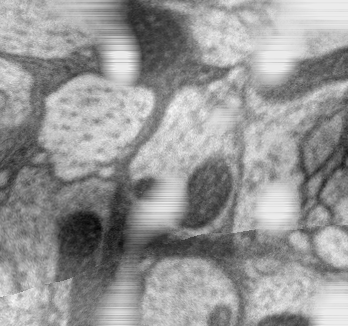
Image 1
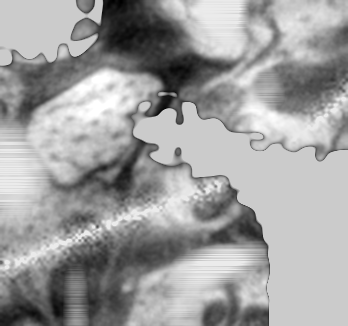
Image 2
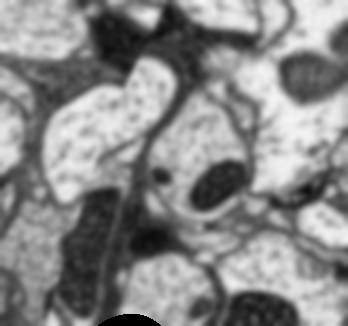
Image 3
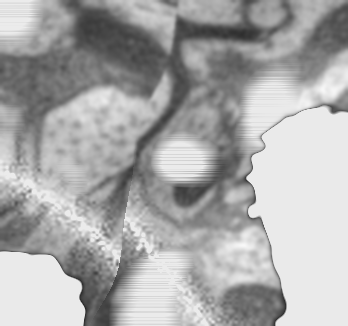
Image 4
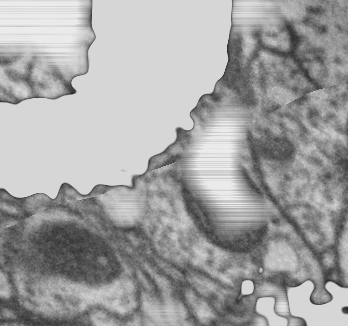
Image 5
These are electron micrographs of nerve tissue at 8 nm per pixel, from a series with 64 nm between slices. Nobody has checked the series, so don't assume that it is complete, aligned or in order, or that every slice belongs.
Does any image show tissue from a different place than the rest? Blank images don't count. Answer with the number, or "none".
5

